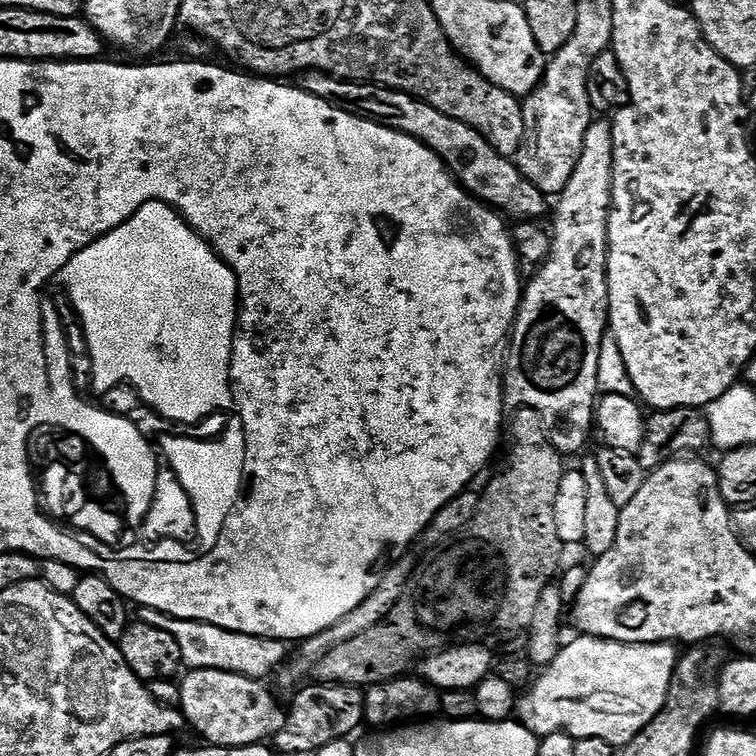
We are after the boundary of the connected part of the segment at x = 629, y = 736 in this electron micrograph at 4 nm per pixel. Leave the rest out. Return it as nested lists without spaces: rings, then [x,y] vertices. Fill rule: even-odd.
[[[583,634],[575,638],[577,640],[569,644],[567,641],[561,647],[557,657],[531,681],[530,687],[519,697],[519,723],[525,724],[537,738],[565,732],[575,741],[602,738],[614,746],[629,744],[662,710],[676,669],[677,649],[672,644],[623,644],[617,640],[600,640],[597,636]]]

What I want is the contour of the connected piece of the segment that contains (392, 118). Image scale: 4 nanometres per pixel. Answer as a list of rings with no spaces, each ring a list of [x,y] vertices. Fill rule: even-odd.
[[[315,70],[299,73],[298,87],[314,98],[322,98],[322,102],[330,102],[330,106],[338,110],[346,110],[346,114],[363,116],[365,120],[372,120],[422,142],[427,148],[434,150],[438,158],[442,158],[461,188],[465,188],[470,195],[487,204],[489,208],[495,208],[505,217],[521,216],[521,221],[536,222],[547,208],[549,211],[550,204],[544,193],[520,173],[515,159],[498,154],[498,150],[494,150],[494,146],[490,146],[490,142],[486,142],[486,138],[482,138],[478,130],[466,126],[466,122],[458,122],[458,118],[450,118],[450,114],[434,110],[434,106],[422,102],[409,92]]]

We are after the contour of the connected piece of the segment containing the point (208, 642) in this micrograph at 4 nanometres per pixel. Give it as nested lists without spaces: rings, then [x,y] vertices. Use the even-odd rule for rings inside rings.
[[[153,608],[143,609],[142,615],[144,615],[142,616],[143,623],[158,626],[158,630],[166,630],[166,634],[174,634],[178,646],[182,646],[184,664],[192,670],[198,668],[226,670],[248,676],[251,680],[263,681],[264,676],[270,675],[272,671],[273,675],[290,656],[289,645],[282,640],[238,634],[230,630],[222,630],[218,626],[203,624],[197,620],[179,620]]]

